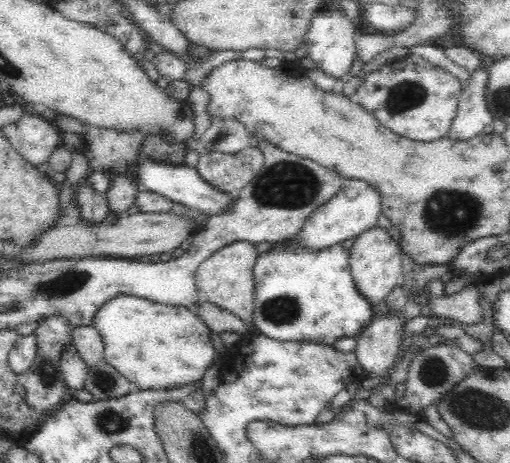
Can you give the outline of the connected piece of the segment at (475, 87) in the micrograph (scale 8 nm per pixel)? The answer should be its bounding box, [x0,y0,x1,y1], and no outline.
[446,59,493,141]

